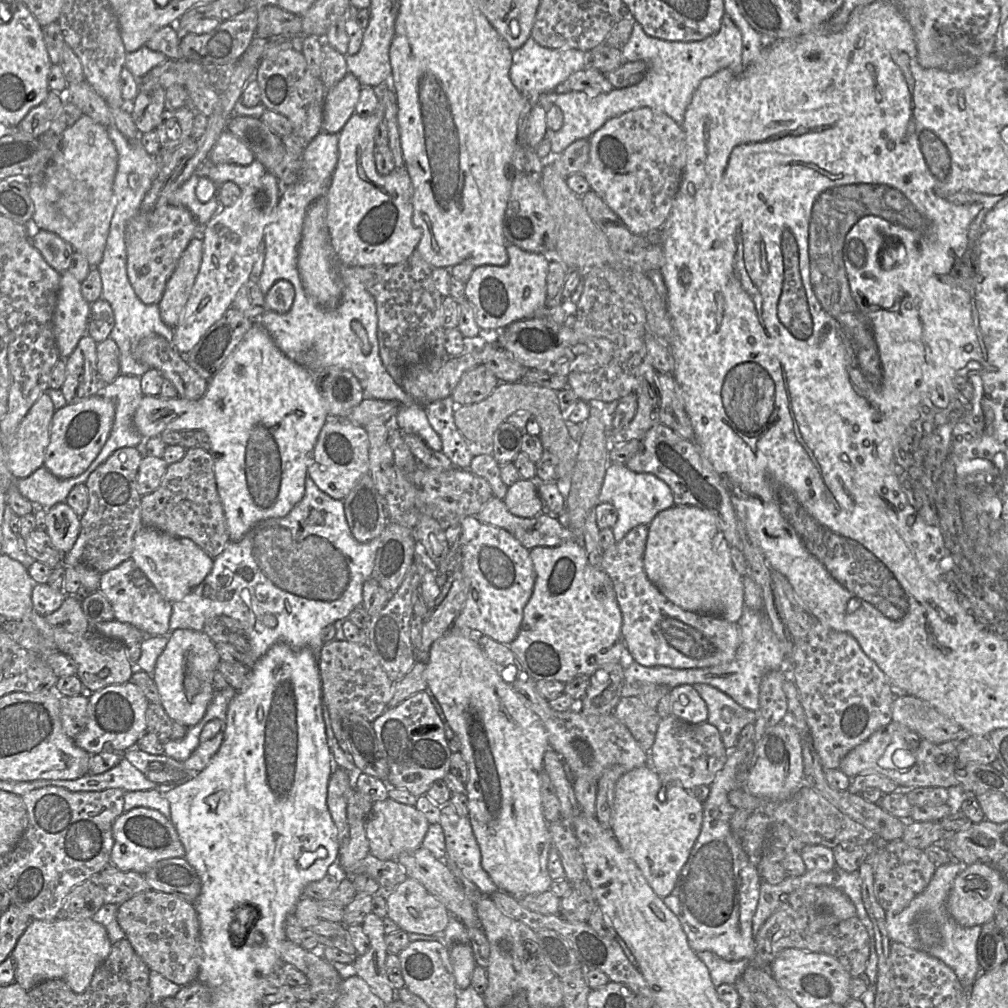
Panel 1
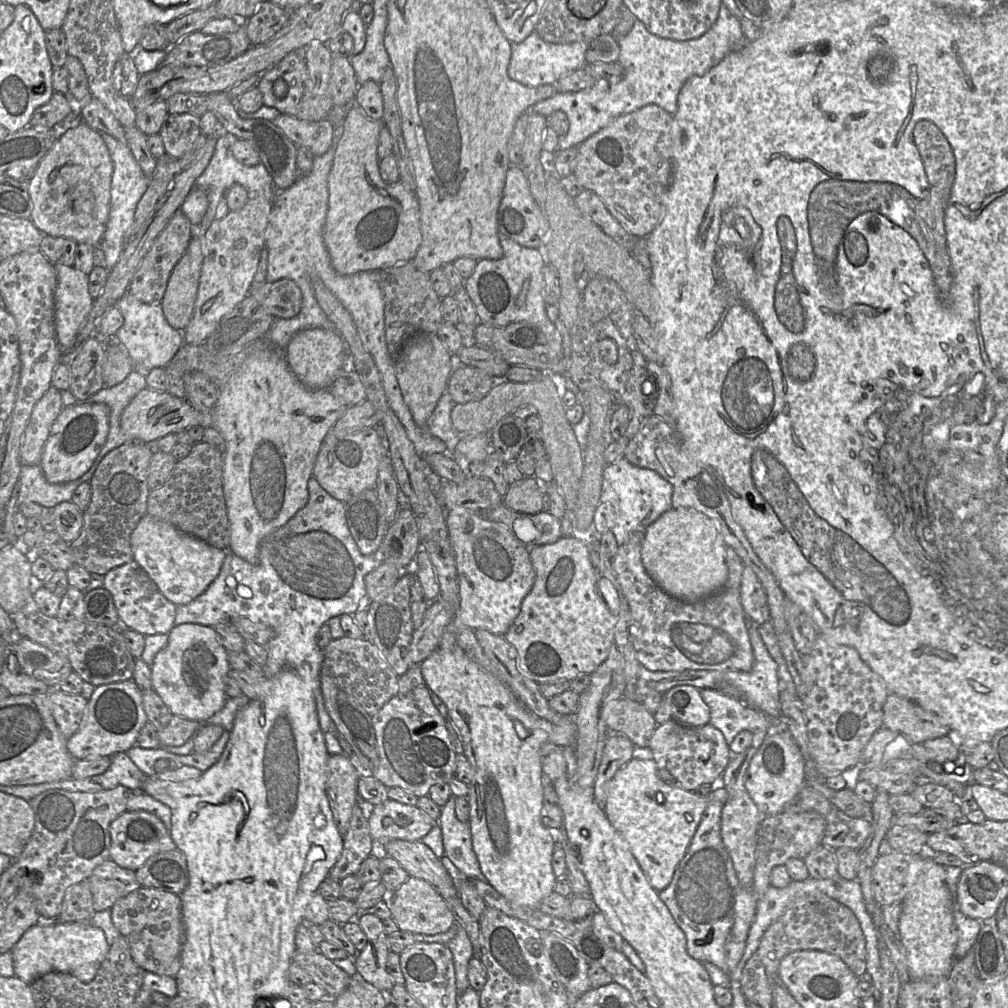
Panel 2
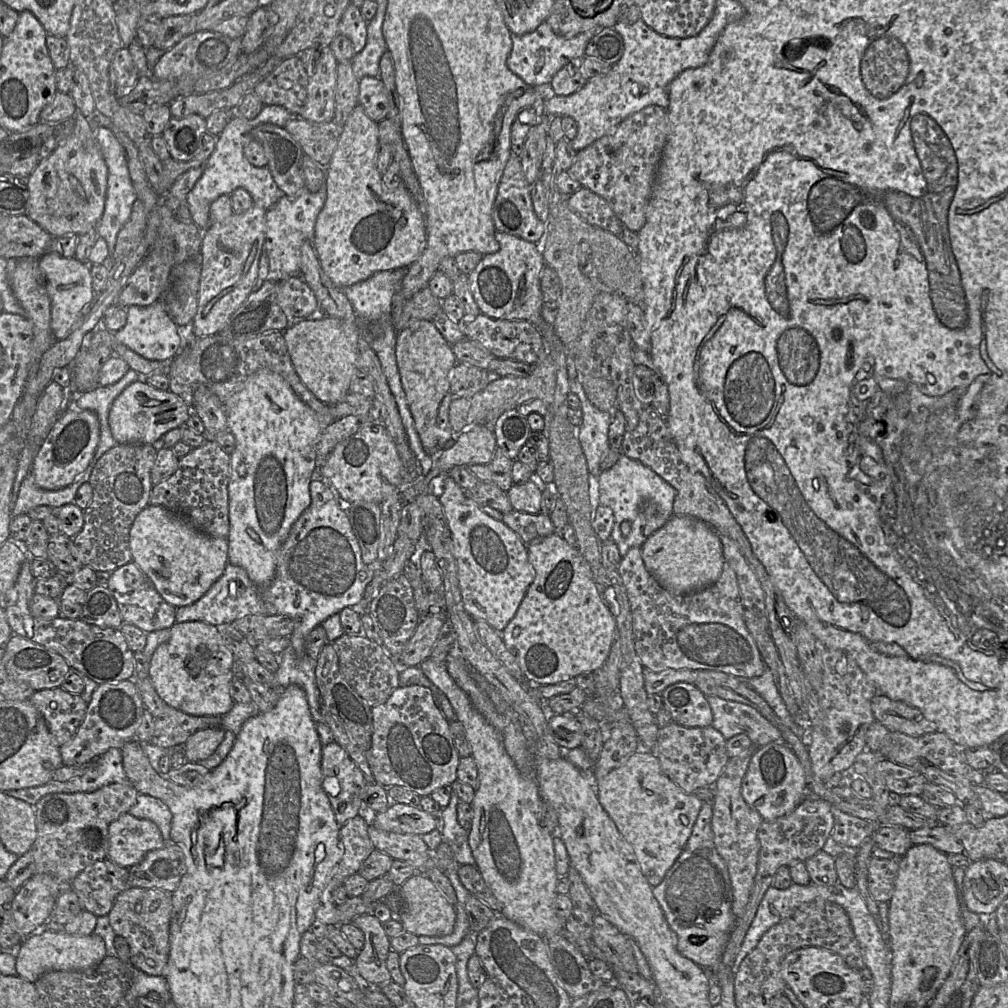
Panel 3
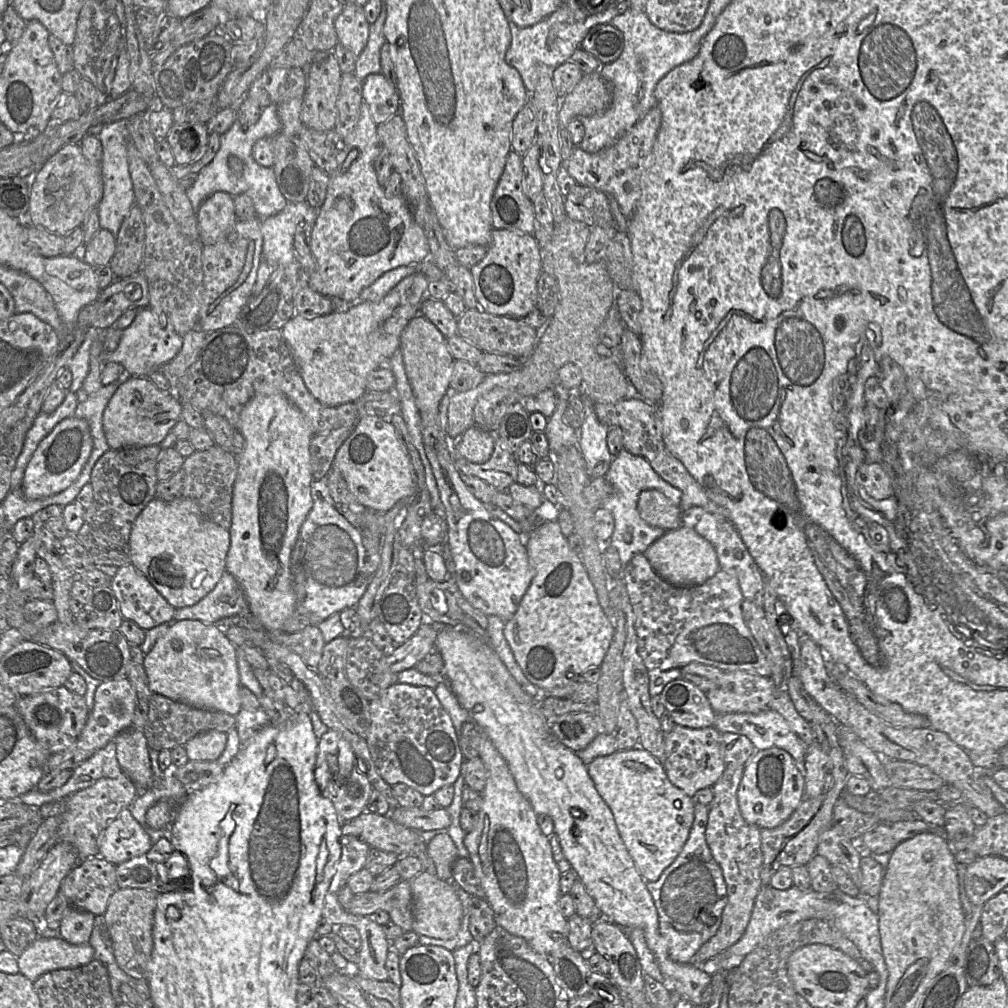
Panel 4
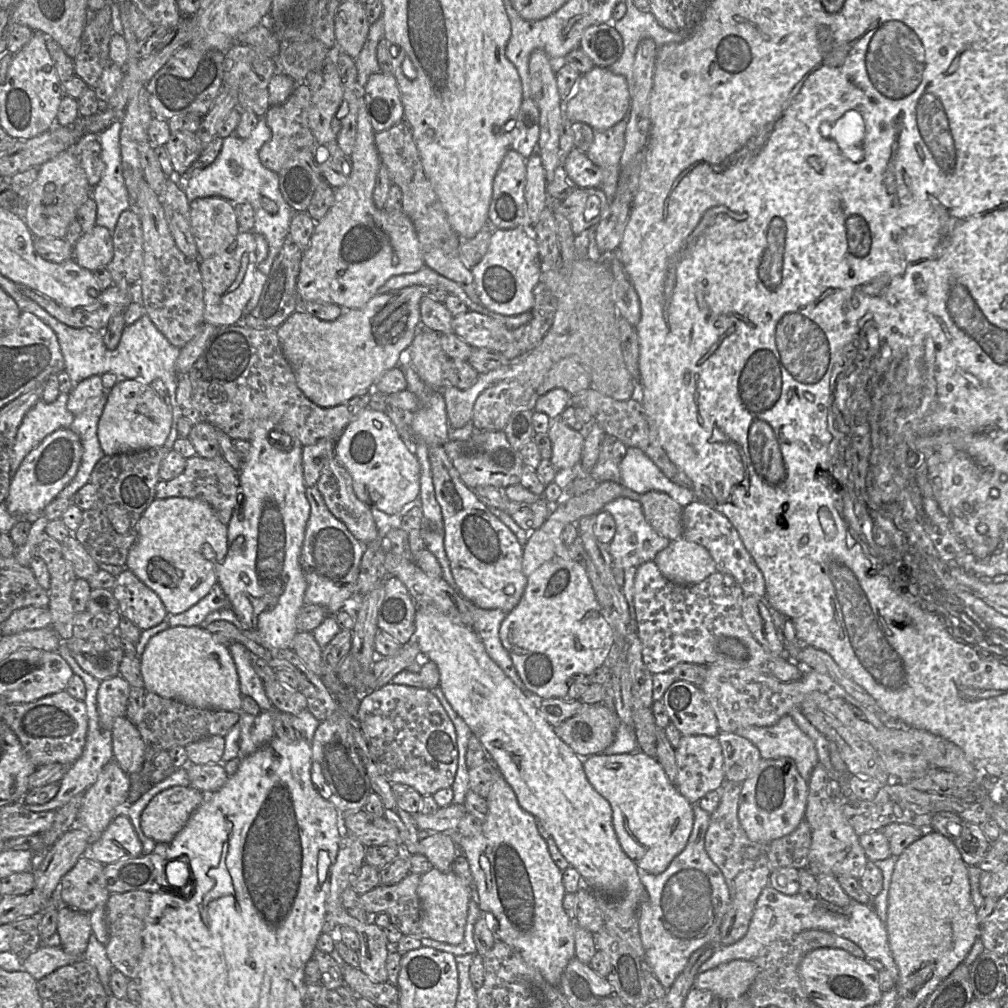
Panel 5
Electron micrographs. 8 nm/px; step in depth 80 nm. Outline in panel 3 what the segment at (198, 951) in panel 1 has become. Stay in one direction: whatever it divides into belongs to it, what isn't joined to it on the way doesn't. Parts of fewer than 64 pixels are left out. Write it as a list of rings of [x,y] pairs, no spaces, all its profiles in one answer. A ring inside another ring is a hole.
[[[130,887],[120,893],[109,911],[109,923],[130,948],[131,966],[148,975],[162,975],[169,957],[172,893],[157,888]]]

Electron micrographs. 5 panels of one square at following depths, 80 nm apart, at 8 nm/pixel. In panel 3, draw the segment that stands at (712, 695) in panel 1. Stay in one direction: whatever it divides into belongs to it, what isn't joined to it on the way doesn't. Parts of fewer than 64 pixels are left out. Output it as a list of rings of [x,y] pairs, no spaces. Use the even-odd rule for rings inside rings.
[[[715,696],[706,698],[713,714],[711,726],[726,740],[745,734],[756,748],[772,742],[785,744],[779,730],[753,707]]]

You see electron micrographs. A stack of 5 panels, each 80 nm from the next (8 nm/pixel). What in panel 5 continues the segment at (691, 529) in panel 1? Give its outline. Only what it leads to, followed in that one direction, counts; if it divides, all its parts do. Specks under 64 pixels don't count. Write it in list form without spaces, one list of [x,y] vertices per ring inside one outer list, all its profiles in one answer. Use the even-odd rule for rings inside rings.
[[[682,537],[671,541],[653,561],[665,578],[680,585],[698,583],[717,571],[706,548]]]

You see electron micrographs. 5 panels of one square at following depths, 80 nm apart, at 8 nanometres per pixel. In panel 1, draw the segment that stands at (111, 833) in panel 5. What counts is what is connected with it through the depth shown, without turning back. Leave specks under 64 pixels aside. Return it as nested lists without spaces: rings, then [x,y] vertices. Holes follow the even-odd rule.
[[[137,807],[121,814],[113,823],[111,864],[122,872],[145,874],[157,862],[169,858],[184,858],[185,849],[170,819],[159,811]]]

